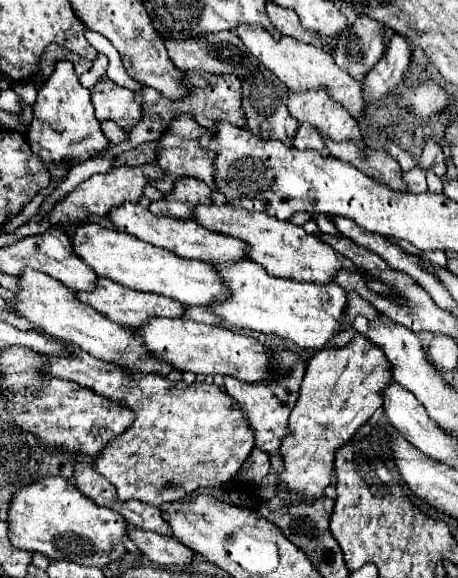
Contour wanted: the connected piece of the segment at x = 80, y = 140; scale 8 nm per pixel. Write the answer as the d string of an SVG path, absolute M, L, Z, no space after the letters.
M68 61L56 63L54 73L38 91L38 101L34 105L34 119L26 135L32 153L36 153L42 161L52 161L52 163L64 161L68 165L78 165L108 149L110 141L102 133L100 123L94 119L90 91L80 85L72 63Z

